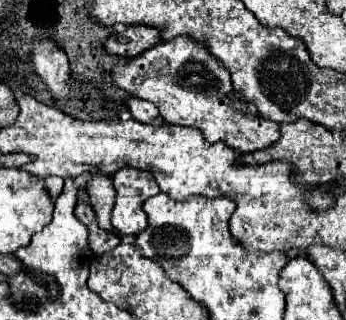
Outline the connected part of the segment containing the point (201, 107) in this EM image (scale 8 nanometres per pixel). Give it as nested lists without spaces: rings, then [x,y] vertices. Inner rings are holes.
[[[182,37],[168,45],[158,43],[132,59],[116,63],[110,75],[112,81],[128,95],[152,101],[160,109],[166,123],[194,127],[202,131],[208,143],[224,141],[228,147],[248,153],[264,149],[280,137],[278,123],[258,119],[252,105],[228,101],[228,93],[232,93],[228,73],[224,73],[224,69],[220,69],[220,65],[216,65],[216,61],[212,61],[212,57],[208,57],[200,45],[192,45],[192,41],[184,41]]]

